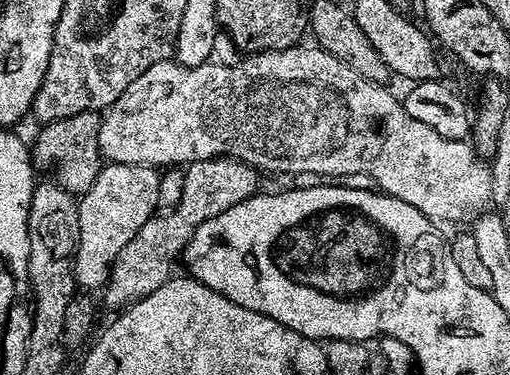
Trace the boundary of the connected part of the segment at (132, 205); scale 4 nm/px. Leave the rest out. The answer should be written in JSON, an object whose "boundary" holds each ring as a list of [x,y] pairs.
{"boundary":[[[106,163],[99,175],[95,178],[95,182],[91,186],[91,190],[87,190],[85,196],[80,197],[77,209],[79,210],[79,242],[77,243],[77,252],[73,256],[73,279],[76,287],[81,290],[91,290],[87,288],[104,289],[105,284],[109,280],[109,271],[115,262],[115,258],[119,254],[119,250],[123,250],[123,246],[127,246],[127,242],[131,242],[131,238],[135,238],[135,234],[139,234],[139,226],[143,226],[143,222],[147,222],[158,211],[157,203],[159,202],[159,182],[162,173],[156,167],[148,164],[114,164]]]}

